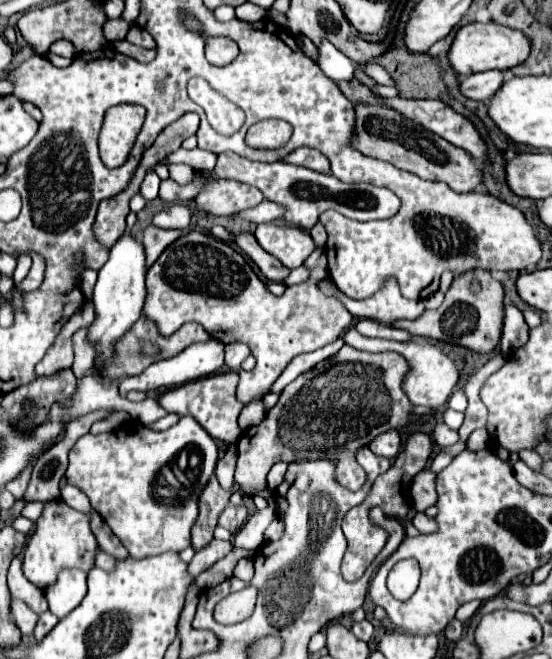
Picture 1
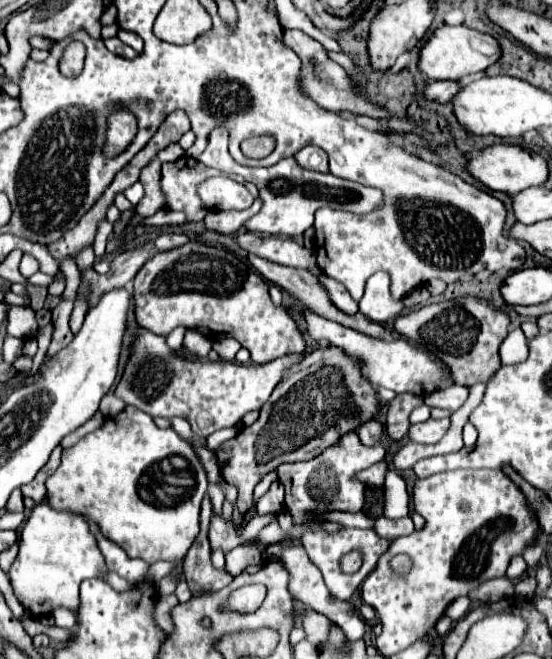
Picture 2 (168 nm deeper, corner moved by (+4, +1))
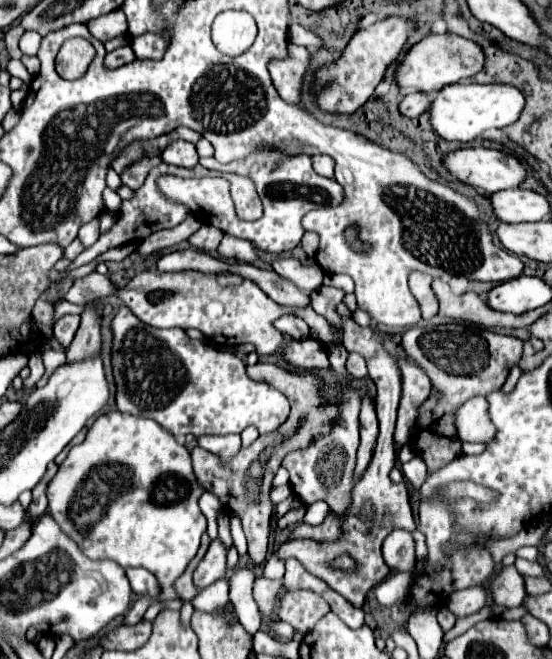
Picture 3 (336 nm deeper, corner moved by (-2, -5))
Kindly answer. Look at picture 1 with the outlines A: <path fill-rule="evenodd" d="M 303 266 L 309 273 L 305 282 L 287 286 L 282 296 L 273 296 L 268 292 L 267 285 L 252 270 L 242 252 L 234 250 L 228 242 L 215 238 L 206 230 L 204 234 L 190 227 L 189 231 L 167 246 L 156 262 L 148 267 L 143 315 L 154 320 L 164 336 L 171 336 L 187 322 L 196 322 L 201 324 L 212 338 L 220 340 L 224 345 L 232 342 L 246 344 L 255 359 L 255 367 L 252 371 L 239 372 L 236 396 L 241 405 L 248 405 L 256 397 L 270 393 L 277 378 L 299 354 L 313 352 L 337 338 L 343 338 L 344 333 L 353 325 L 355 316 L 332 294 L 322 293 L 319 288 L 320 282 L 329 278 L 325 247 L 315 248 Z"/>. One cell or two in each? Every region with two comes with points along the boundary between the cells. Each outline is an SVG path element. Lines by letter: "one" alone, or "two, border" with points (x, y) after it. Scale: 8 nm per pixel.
A: one

